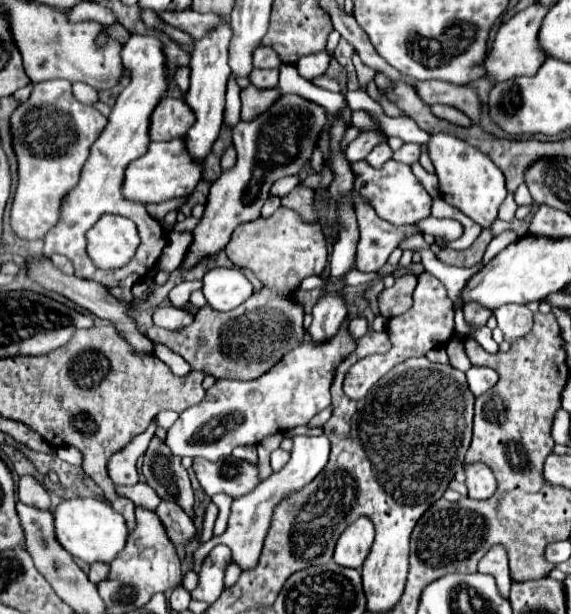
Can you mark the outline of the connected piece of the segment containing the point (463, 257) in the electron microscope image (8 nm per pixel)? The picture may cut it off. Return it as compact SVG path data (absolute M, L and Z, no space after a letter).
M483 228L479 238L475 240L475 244L467 250L451 250L451 248L443 248L437 252L437 260L441 260L443 264L449 264L449 266L461 266L461 268L467 268L467 266L473 266L477 264L481 258L483 258L483 252L489 244L489 228Z

